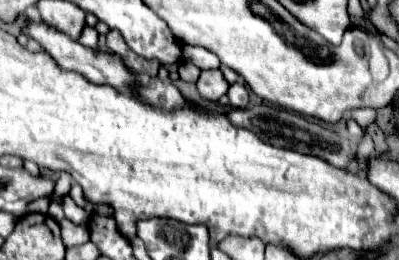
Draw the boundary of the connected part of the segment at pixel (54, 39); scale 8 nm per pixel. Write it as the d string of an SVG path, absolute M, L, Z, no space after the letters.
M28 20L26 24L26 32L30 38L34 38L42 48L44 52L48 52L54 62L62 68L62 70L70 70L70 72L78 72L82 74L84 78L88 78L90 82L94 84L110 84L114 88L130 88L138 78L122 64L120 56L116 54L106 54L106 52L96 52L96 50L90 50L86 46L82 46L80 42L74 42L72 38L64 36L64 32L44 24L44 22L34 22L34 20Z

